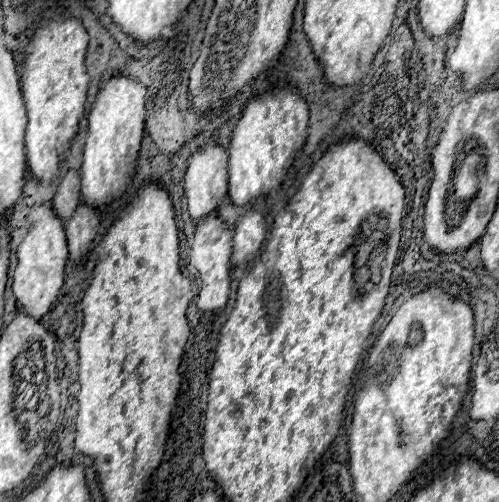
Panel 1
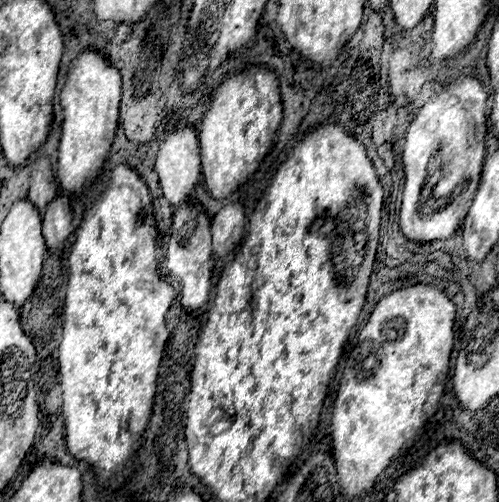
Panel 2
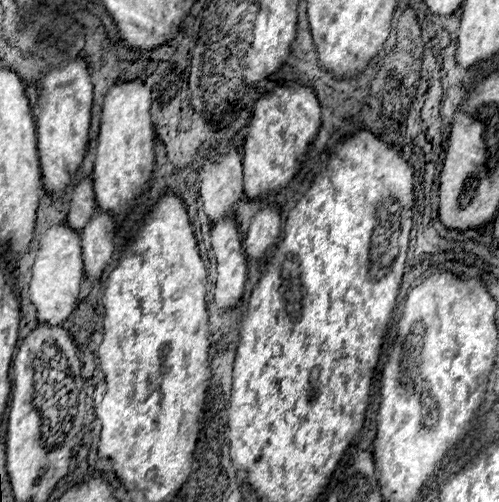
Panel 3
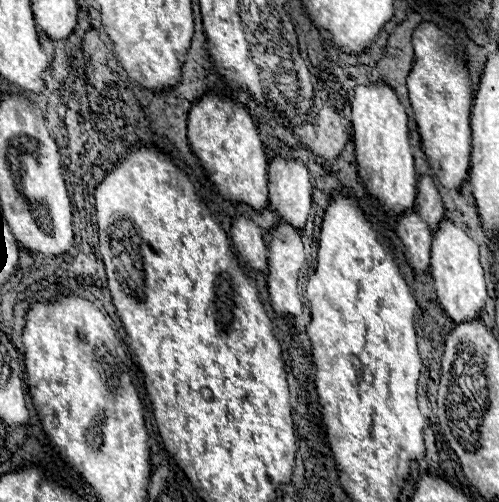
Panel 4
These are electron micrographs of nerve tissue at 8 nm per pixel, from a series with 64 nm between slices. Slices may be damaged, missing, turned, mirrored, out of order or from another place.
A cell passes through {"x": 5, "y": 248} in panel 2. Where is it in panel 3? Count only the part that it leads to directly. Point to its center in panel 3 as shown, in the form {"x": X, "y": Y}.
{"x": 57, "y": 277}

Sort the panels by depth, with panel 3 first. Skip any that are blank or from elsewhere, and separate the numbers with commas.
3, 4, 1, 2

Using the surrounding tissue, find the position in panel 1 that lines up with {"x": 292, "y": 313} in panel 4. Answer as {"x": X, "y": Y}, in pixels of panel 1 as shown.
{"x": 206, "y": 313}

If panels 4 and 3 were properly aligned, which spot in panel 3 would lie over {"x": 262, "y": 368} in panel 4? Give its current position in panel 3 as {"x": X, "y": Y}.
{"x": 256, "y": 352}

